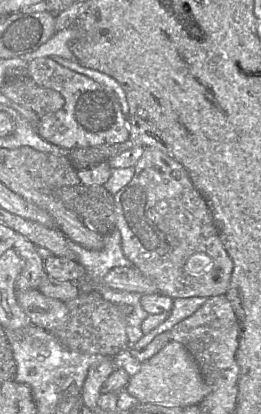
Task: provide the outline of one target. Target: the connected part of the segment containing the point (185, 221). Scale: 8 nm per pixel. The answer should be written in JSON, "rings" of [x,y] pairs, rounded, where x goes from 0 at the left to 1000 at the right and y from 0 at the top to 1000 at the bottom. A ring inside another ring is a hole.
{"rings":[[[556,355],[513,406],[502,437],[437,471],[441,546],[464,568],[479,621],[598,686],[609,710],[663,722],[862,713],[893,633],[843,580],[785,481],[736,447],[713,408],[594,355]]]}

